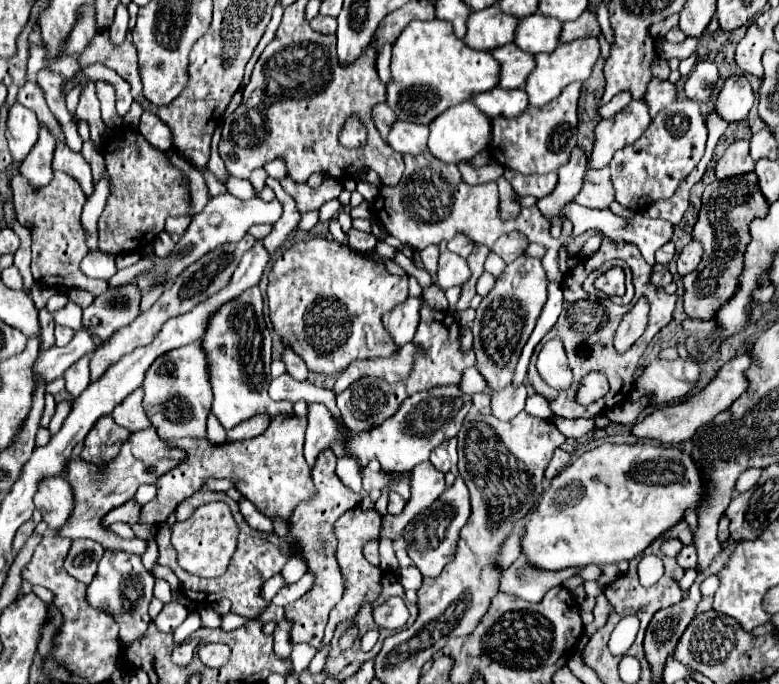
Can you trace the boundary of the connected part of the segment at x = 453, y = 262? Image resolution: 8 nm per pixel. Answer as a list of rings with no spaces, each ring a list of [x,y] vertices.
[[[444,250],[438,260],[438,286],[442,290],[450,286],[462,286],[468,278],[470,278],[468,262],[458,254]]]

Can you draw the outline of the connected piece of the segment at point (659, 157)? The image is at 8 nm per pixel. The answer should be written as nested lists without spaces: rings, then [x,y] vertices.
[[[688,98],[676,100],[660,110],[648,130],[634,144],[618,150],[608,164],[616,202],[632,210],[644,210],[658,200],[672,198],[678,184],[704,156],[706,134],[708,130],[698,102]]]

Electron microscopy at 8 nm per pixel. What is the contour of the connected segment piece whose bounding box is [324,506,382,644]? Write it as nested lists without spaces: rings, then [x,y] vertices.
[[[360,506],[348,510],[338,522],[336,522],[336,528],[334,528],[334,534],[338,538],[338,552],[336,552],[336,558],[340,562],[340,568],[342,568],[342,574],[348,582],[348,590],[344,590],[344,602],[340,600],[336,604],[336,608],[332,610],[330,614],[330,620],[328,620],[328,626],[326,626],[326,636],[324,636],[324,644],[330,644],[332,636],[334,636],[334,630],[340,622],[346,622],[350,618],[354,618],[360,610],[360,606],[364,602],[368,604],[374,604],[378,594],[380,594],[380,570],[376,570],[374,566],[368,566],[364,554],[362,554],[362,548],[366,542],[378,538],[378,532],[380,532],[380,520],[382,516],[376,512],[376,510],[362,510]]]

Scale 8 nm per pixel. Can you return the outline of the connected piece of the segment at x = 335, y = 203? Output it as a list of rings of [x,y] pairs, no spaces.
[[[334,199],[325,203],[319,209],[319,222],[329,221],[330,219],[337,216],[337,213],[340,211],[338,207],[341,207],[339,200]]]

